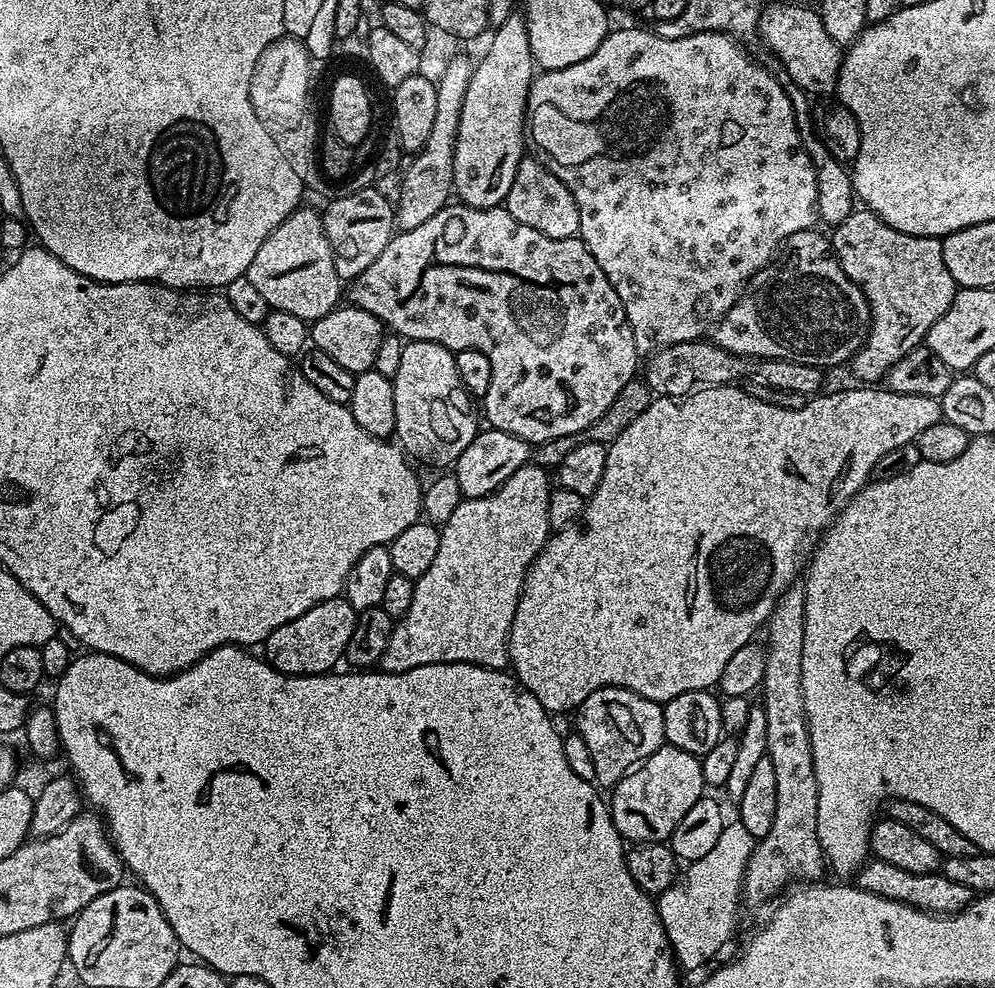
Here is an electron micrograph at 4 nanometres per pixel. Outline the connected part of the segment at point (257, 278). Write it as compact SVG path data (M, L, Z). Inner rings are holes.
M307 206L291 212L262 242L254 262L250 262L247 277L266 298L269 309L295 314L309 322L330 314L341 303L342 281L336 269L336 256L324 233L321 213Z

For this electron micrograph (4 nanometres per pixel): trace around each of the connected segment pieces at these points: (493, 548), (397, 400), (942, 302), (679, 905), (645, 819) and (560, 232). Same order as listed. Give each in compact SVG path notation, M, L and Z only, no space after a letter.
M524 464L516 473L509 475L504 484L495 494L474 498L473 500L461 499L460 505L451 514L449 520L440 528L440 541L438 542L438 554L434 557L434 563L430 570L422 574L414 581L414 599L410 602L410 610L406 610L404 616L395 621L390 634L390 646L382 654L379 667L385 672L405 672L414 670L418 666L430 666L431 664L477 664L483 668L498 668L501 670L509 667L508 635L510 626L514 622L514 614L518 606L518 598L524 593L524 579L528 568L535 560L536 555L544 548L548 541L550 527L548 528L548 511L552 508L552 492L548 489L548 476L536 464Z
M407 341L402 350L398 374L391 377L391 381L394 386L394 414L396 415L394 436L399 447L413 461L421 460L424 464L455 465L462 450L466 450L466 446L470 446L470 442L476 437L478 425L476 425L476 412L472 409L474 400L462 386L462 378L458 378L454 353L446 346L434 342Z
M853 210L844 221L835 225L830 232L830 243L836 261L842 270L864 291L866 302L872 310L872 322L864 345L850 361L850 369L860 382L880 382L887 377L888 371L898 362L898 358L906 358L910 350L921 347L925 343L930 329L946 310L950 310L950 302L954 302L958 285L950 278L950 270L946 270L946 261L942 259L940 240L934 236L911 236L902 234L902 230L894 230L886 222L882 222L872 212Z
M738 822L725 823L718 843L697 860L691 861L688 868L683 869L682 875L673 882L665 892L659 893L656 900L656 909L660 915L660 921L664 927L664 933L668 939L668 945L672 947L672 954L676 958L677 965L688 972L708 964L728 944L732 931L736 928L736 915L740 912L740 896L744 892L744 875L746 866L750 862L752 852L756 848L757 837L746 830Z
M665 743L654 754L618 781L611 789L610 811L612 821L625 841L637 844L662 844L671 841L674 826L706 794L700 757L686 750L678 750Z
M531 158L521 160L518 174L514 174L514 186L510 186L506 201L508 213L518 218L518 222L538 230L538 234L546 234L546 238L561 240L576 236L580 230L578 206L568 187L553 174L547 163L544 164Z

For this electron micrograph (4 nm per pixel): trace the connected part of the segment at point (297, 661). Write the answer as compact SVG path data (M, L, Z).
M343 595L318 602L318 606L310 606L306 614L294 618L294 622L278 626L278 630L264 639L263 659L287 676L323 676L331 673L339 665L336 663L344 660L344 651L354 634L357 615Z

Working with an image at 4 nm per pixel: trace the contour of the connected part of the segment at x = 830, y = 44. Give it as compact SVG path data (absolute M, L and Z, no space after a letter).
M772 4L765 7L760 16L759 39L763 47L774 53L784 67L784 76L804 91L816 96L831 97L836 91L836 79L840 73L841 45L826 34L822 18L815 7L803 8L800 4Z

